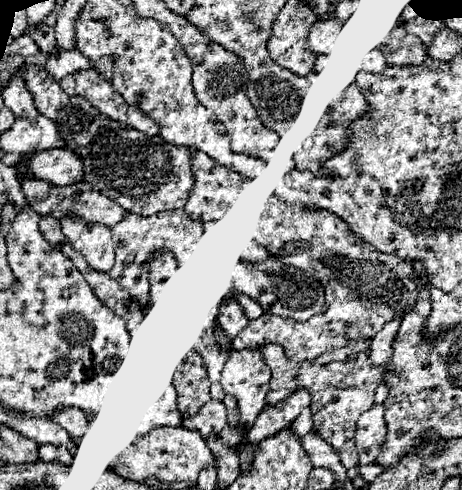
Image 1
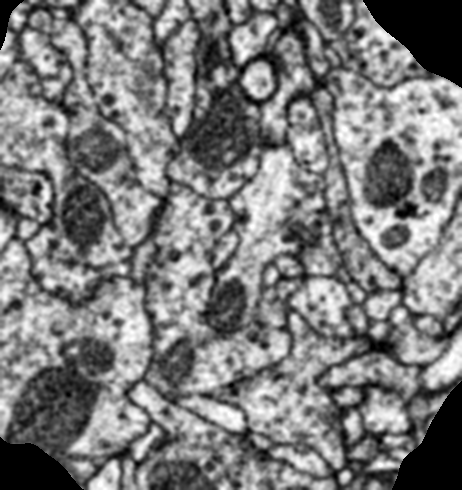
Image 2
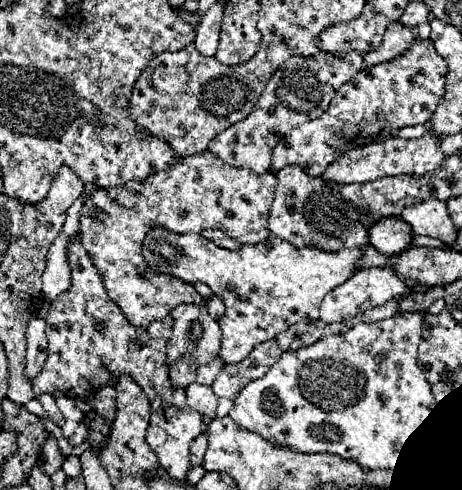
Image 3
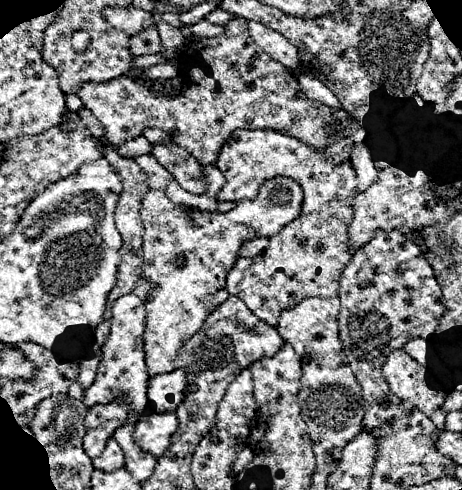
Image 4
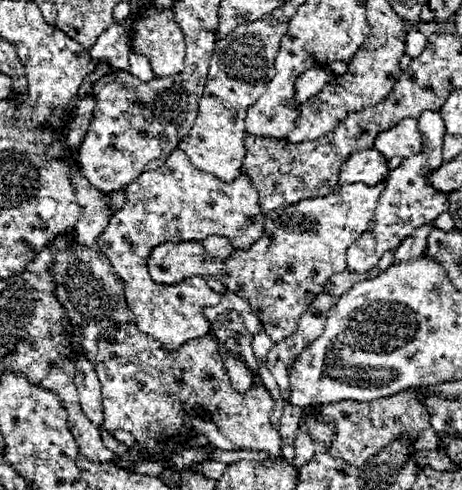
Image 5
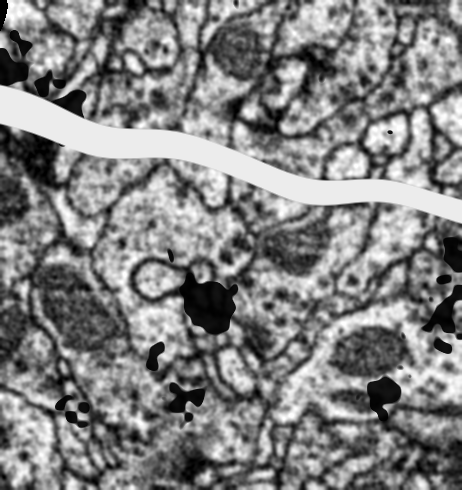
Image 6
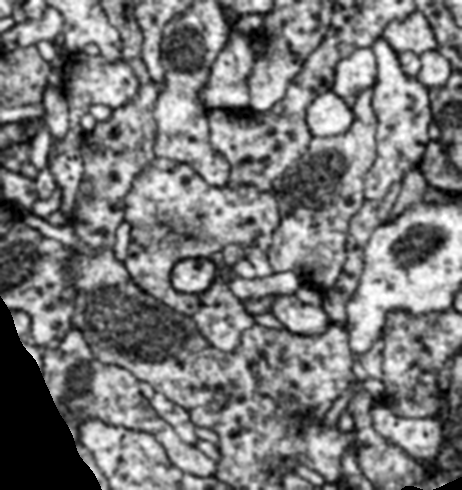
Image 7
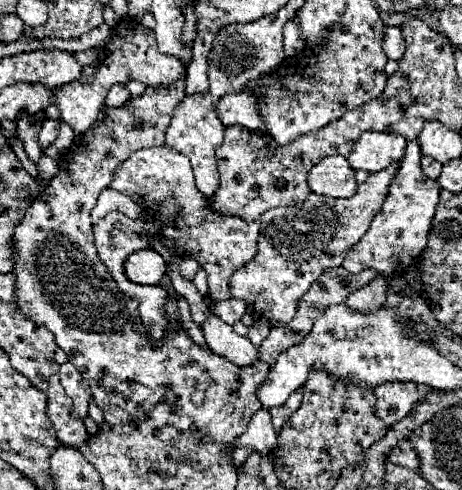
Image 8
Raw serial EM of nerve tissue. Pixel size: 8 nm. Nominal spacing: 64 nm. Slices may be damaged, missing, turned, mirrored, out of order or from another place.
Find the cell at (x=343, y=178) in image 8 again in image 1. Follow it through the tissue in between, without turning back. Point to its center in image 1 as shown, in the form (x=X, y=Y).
(x=58, y=166)

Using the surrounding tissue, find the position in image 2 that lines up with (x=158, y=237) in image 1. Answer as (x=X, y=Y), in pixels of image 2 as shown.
(x=265, y=197)

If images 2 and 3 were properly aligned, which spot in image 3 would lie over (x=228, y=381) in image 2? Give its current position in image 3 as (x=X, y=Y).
(x=97, y=270)

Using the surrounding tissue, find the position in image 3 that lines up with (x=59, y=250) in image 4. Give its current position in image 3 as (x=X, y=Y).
(x=326, y=399)

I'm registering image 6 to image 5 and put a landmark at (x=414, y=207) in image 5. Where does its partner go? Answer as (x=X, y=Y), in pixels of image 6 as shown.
(x=405, y=224)

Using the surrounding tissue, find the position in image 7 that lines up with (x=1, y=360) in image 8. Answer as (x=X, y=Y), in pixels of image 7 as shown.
(x=92, y=419)

